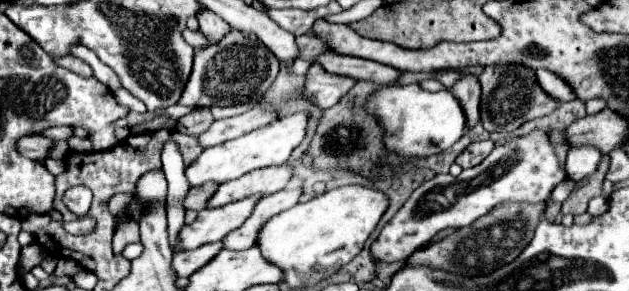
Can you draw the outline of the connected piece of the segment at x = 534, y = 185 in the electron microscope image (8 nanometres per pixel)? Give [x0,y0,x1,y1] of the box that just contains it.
[372,131,566,261]

